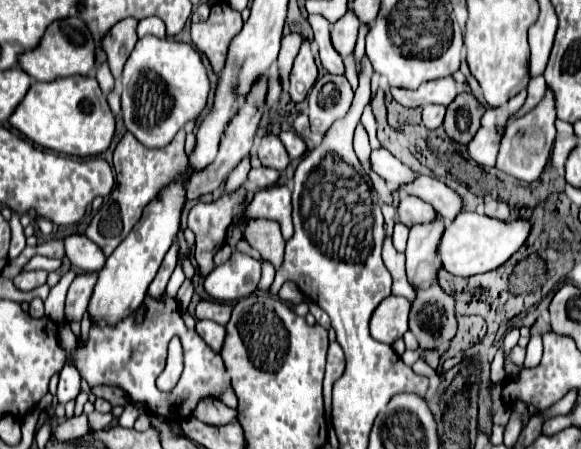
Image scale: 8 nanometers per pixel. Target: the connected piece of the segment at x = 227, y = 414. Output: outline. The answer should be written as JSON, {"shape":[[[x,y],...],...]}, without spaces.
{"shape":[[[208,400],[208,402],[200,402],[196,414],[194,414],[200,422],[210,424],[210,426],[222,426],[222,424],[230,424],[236,422],[238,418],[238,410],[236,408],[228,408],[226,404],[218,402],[218,400]]]}

